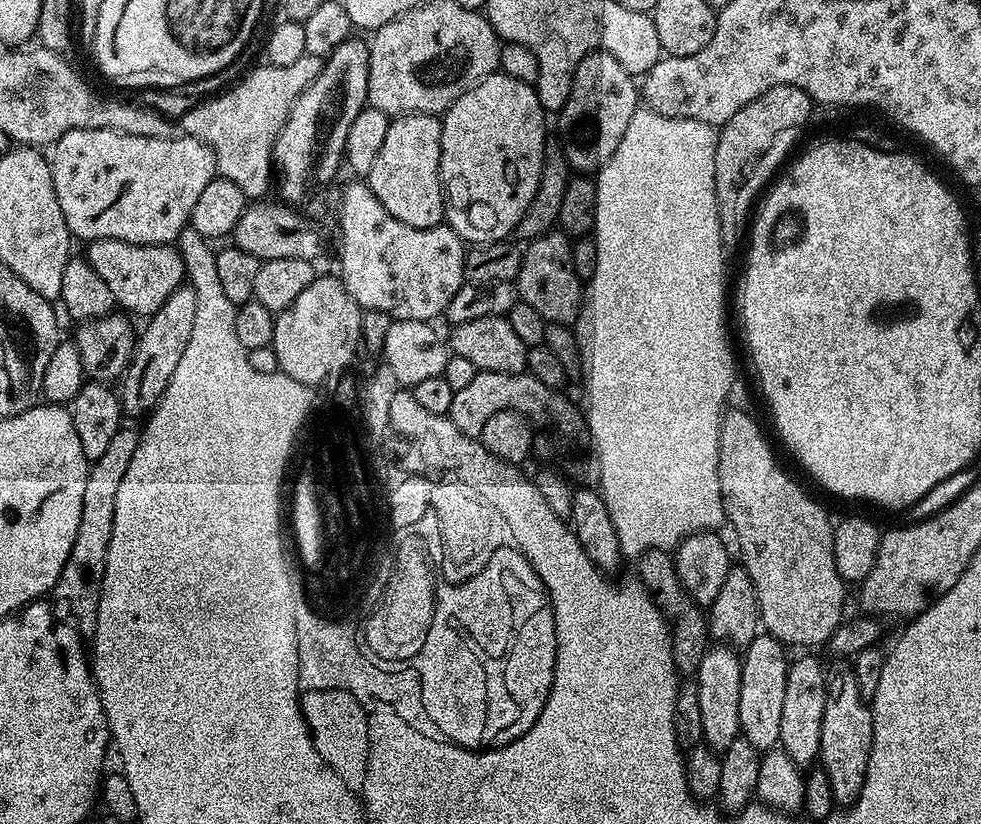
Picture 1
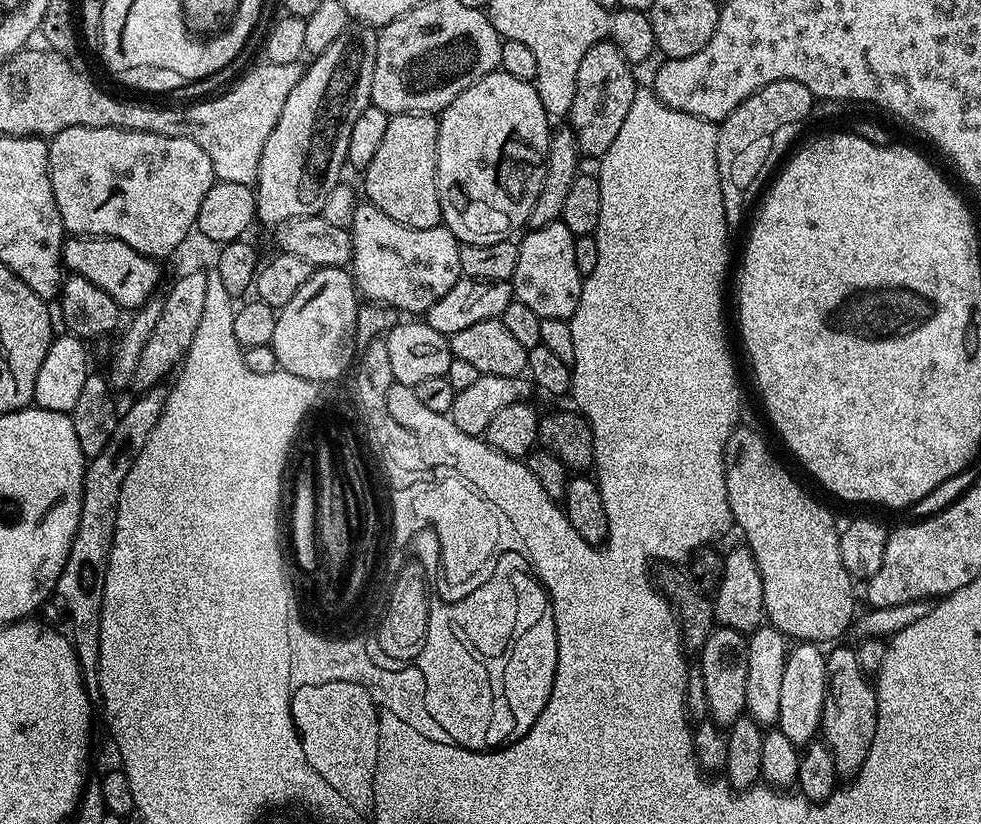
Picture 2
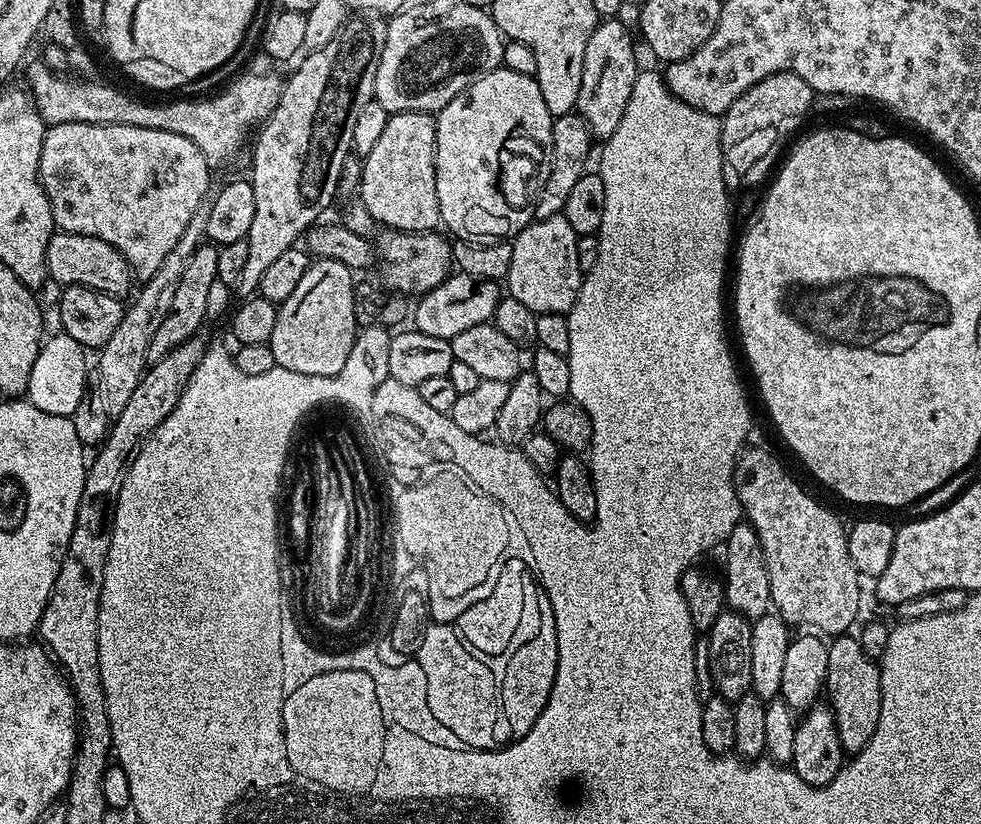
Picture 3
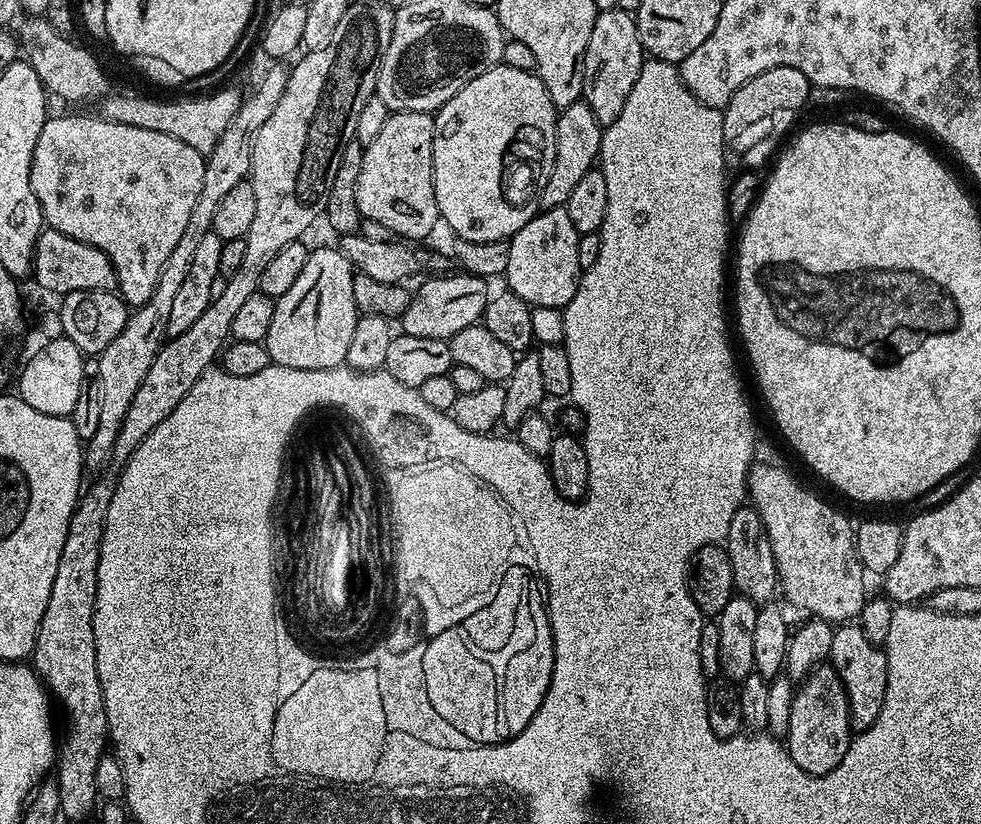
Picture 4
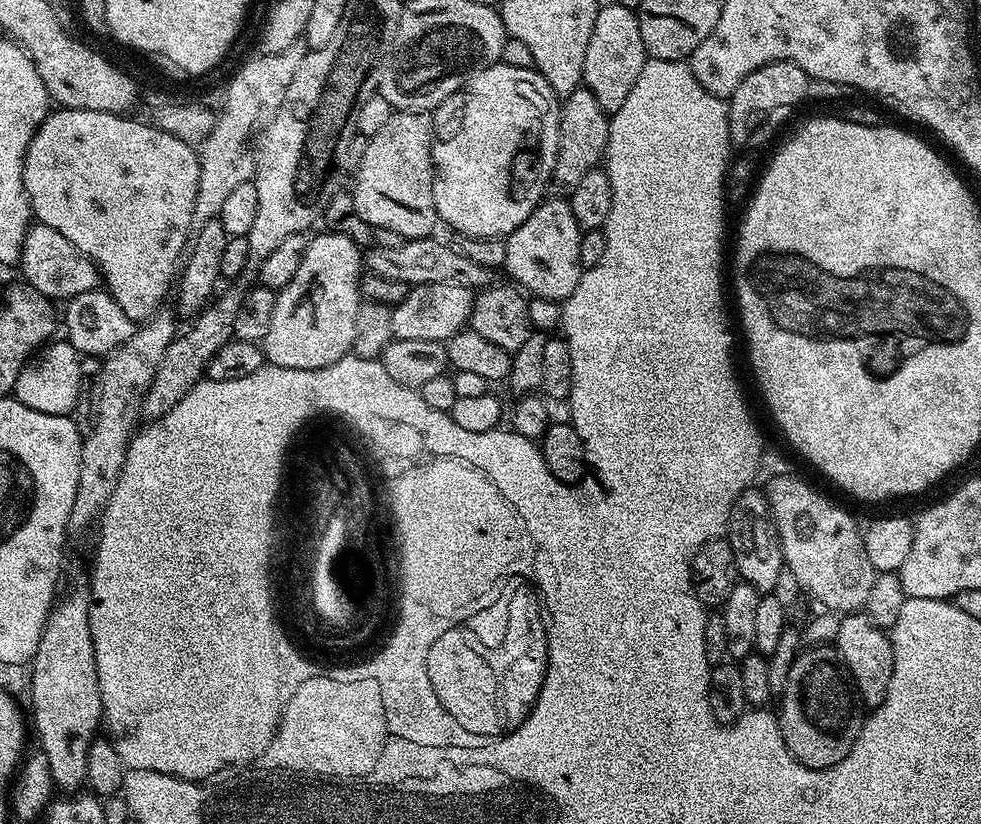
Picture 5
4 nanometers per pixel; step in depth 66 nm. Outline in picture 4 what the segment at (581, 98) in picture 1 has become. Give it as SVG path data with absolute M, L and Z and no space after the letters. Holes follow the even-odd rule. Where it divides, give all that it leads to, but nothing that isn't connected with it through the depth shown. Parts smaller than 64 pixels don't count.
M623 7L606 8L596 13L594 30L590 30L590 42L586 42L584 51L584 86L582 99L594 112L594 118L602 126L613 124L622 114L622 106L626 106L626 98L630 98L630 90L634 90L634 82L638 82L638 74L642 74L642 66L646 53L642 42L638 38L636 17L631 11L623 12Z

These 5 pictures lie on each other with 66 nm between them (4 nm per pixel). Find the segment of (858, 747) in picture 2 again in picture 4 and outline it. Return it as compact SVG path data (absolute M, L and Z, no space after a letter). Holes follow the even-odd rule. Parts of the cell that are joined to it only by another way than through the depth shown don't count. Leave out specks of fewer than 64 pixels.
M845 622L834 631L830 663L835 668L848 695L848 709L850 710L853 729L856 732L865 732L870 726L874 726L878 714L882 714L882 702L886 698L886 654L883 647L870 642L870 638L866 638L866 634L860 629L859 623Z

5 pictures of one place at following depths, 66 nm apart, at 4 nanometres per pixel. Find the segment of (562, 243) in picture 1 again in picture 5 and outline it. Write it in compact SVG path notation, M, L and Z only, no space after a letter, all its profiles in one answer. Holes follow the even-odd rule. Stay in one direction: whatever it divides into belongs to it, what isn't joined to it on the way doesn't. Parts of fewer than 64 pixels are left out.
M545 198L540 201L540 205L504 240L506 246L506 262L503 271L508 272L508 276L513 285L519 286L529 297L538 299L550 299L557 302L567 300L570 294L574 294L574 286L578 286L580 281L580 259L578 258L578 242L582 229L574 218L570 210L567 199L551 200Z

